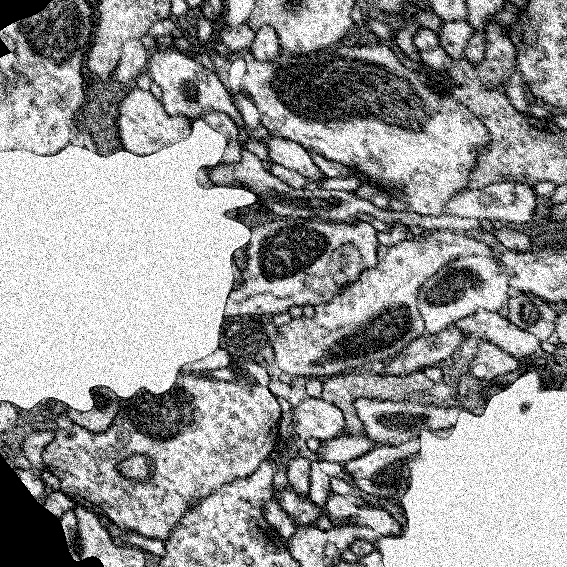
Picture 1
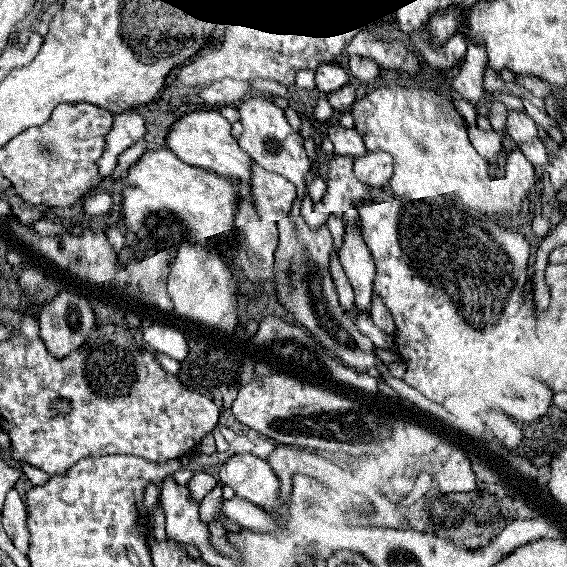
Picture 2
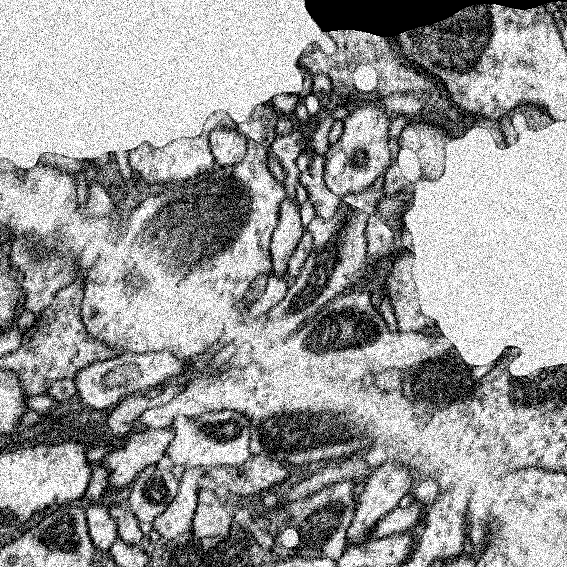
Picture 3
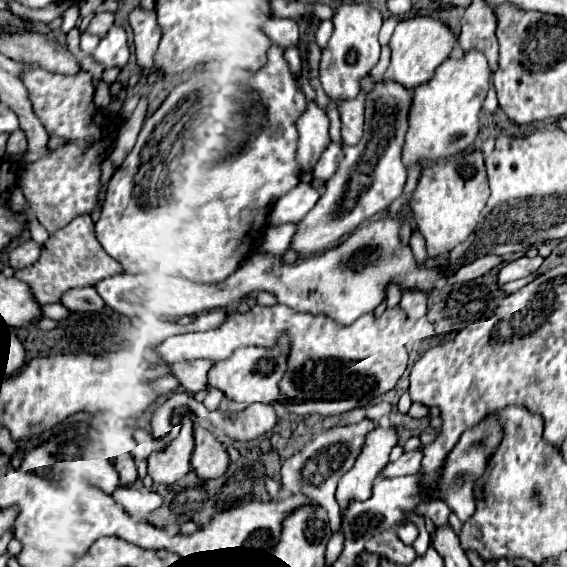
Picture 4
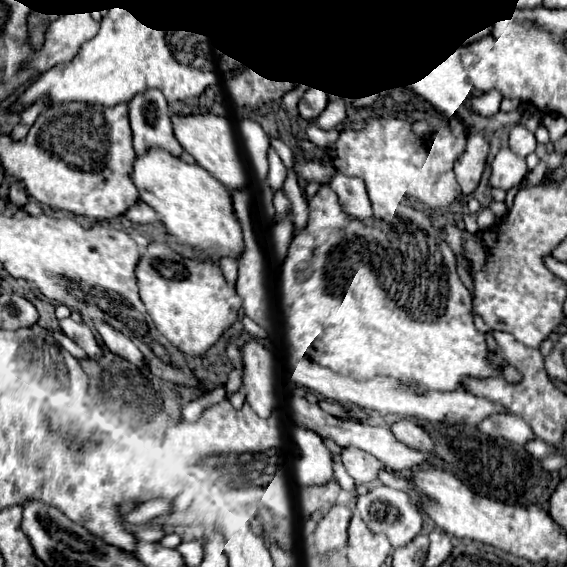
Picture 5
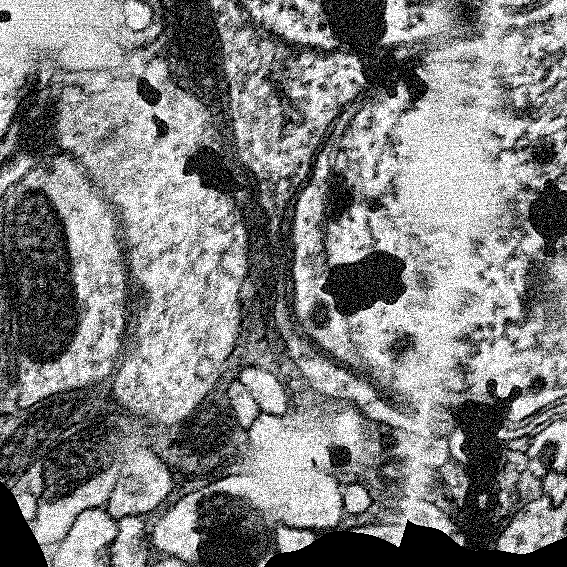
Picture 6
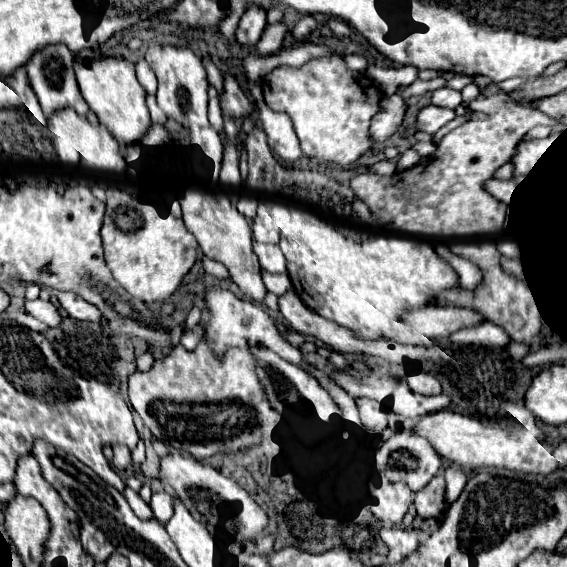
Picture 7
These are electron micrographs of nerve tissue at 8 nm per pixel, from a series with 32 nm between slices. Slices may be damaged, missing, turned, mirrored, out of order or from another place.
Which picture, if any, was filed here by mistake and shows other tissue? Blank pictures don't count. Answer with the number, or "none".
6

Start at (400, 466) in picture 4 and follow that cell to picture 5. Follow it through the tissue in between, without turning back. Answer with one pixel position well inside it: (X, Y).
(164, 559)

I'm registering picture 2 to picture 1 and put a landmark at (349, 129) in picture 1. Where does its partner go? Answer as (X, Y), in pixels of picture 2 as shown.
(427, 295)

